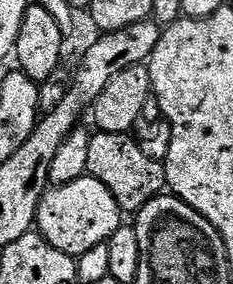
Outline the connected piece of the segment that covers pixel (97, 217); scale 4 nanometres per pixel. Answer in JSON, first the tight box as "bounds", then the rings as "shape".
{"bounds":[35,175,123,259],"shape":[[[86,175],[66,185],[46,189],[39,203],[35,229],[47,243],[51,243],[51,247],[76,259],[91,251],[91,247],[99,247],[109,241],[121,224],[123,210],[119,203],[115,203],[115,195],[111,195],[99,179]]]}

